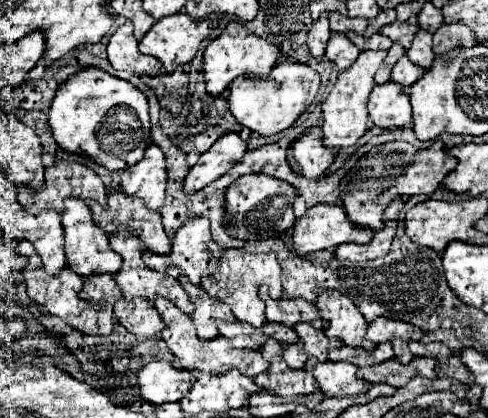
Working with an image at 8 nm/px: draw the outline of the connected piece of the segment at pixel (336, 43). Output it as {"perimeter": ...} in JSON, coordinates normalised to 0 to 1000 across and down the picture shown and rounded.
{"perimeter":[[[682,81],[678,100],[670,105],[666,139],[674,139],[682,153],[691,153],[695,172],[711,167],[736,134],[736,115],[711,96],[707,81]]]}

